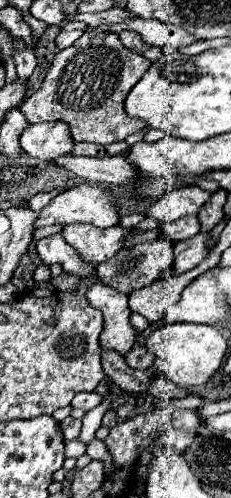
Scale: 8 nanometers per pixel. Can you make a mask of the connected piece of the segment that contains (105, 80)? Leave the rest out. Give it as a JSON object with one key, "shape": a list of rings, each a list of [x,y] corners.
{"shape":[[[87,31],[71,47],[61,49],[43,85],[21,103],[21,111],[29,123],[43,121],[65,121],[71,127],[71,137],[75,141],[91,143],[115,143],[123,141],[127,135],[143,131],[145,121],[133,119],[125,113],[123,101],[135,83],[151,67],[151,61],[135,51],[129,51],[117,37],[117,33]]]}

